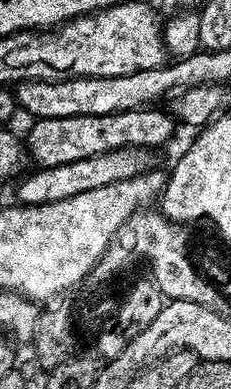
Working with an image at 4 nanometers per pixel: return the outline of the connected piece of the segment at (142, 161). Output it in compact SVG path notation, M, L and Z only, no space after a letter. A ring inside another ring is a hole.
M120 148L107 154L96 155L95 158L81 159L75 163L64 163L63 166L38 169L35 174L26 178L17 188L17 196L22 205L50 204L63 201L75 194L87 190L98 189L99 186L110 185L111 182L125 181L139 173L154 171L157 167L157 154L150 149Z

